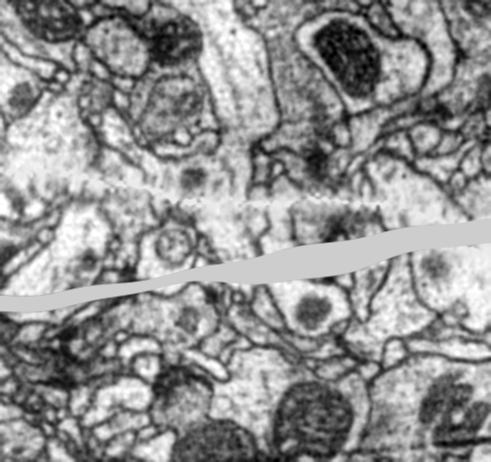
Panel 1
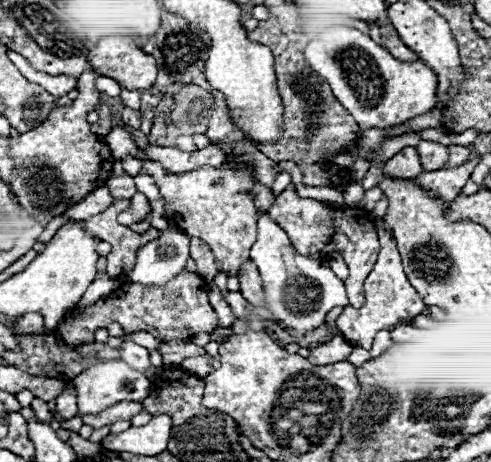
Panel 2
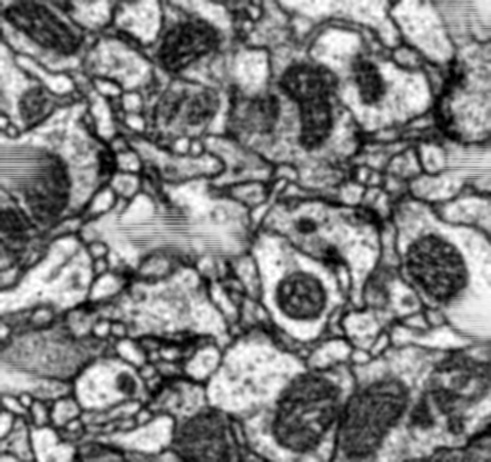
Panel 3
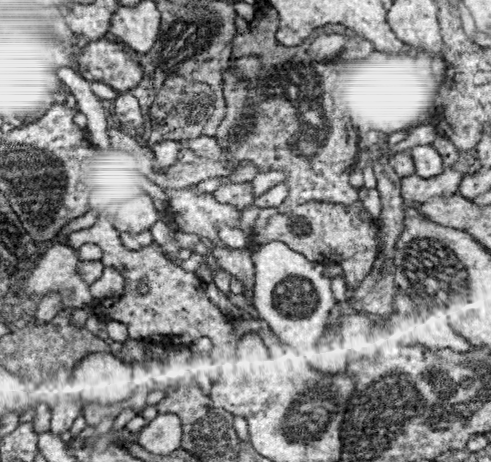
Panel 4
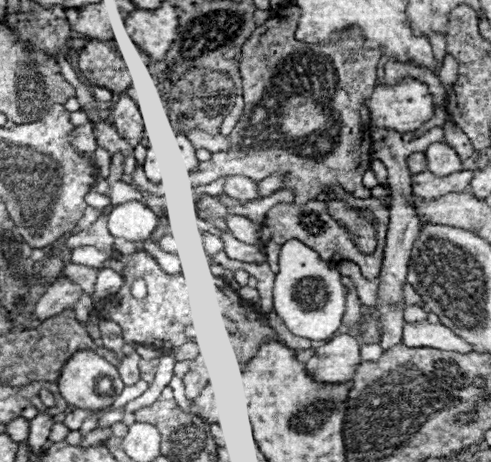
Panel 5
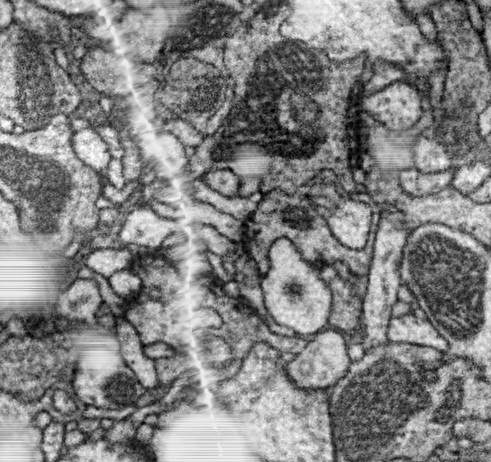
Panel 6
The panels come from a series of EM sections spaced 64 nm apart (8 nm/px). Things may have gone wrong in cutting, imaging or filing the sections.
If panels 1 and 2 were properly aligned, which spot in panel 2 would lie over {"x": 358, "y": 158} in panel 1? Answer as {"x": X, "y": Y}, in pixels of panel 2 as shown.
{"x": 367, "y": 169}

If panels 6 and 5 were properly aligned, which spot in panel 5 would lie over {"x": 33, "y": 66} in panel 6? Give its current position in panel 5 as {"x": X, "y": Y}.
{"x": 28, "y": 59}

